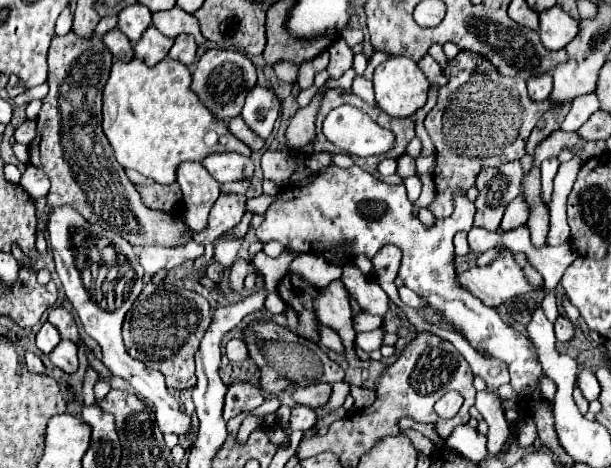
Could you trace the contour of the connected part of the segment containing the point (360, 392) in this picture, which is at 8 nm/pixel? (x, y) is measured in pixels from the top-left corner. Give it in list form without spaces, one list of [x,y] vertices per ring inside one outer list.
[[[352,386],[352,396],[354,396],[358,408],[366,408],[366,406],[370,406],[374,402],[374,392],[372,390],[364,390],[360,386]]]

